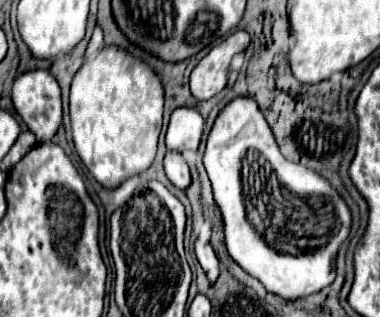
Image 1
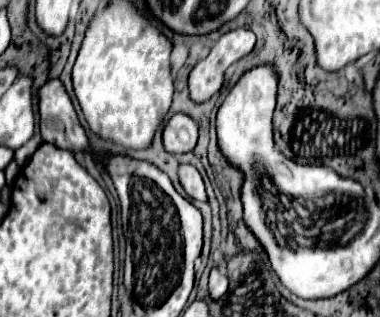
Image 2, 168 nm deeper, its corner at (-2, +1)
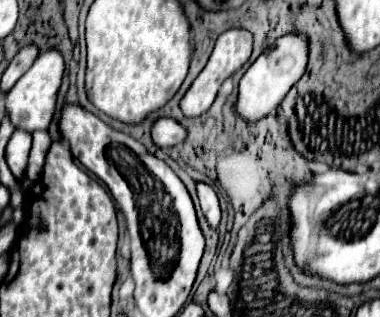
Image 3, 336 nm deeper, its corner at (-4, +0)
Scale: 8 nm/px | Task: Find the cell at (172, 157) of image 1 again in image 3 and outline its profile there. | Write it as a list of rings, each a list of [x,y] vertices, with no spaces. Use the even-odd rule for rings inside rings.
[[[198,183],[198,199],[200,199],[200,207],[202,207],[202,213],[208,221],[208,225],[212,229],[216,229],[220,223],[220,205],[218,205],[218,197],[216,197],[214,189],[206,183]]]

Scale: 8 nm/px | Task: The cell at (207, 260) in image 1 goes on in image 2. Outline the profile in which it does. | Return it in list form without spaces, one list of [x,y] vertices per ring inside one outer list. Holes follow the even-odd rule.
[[[212,268],[212,272],[210,272],[210,296],[214,300],[218,300],[226,290],[228,290],[228,278],[224,274],[220,274],[218,268]]]

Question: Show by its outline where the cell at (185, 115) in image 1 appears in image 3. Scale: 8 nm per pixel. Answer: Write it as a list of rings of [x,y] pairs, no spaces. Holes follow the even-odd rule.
[[[160,117],[150,127],[152,139],[158,147],[174,147],[186,139],[186,129],[170,117]]]

